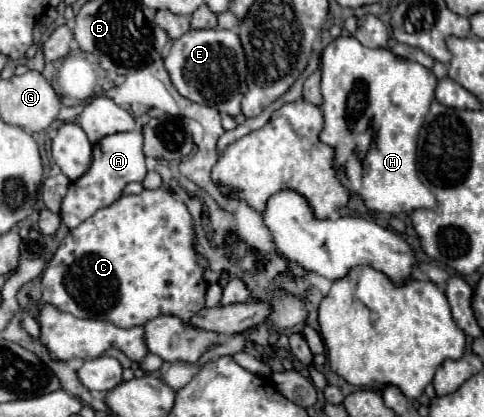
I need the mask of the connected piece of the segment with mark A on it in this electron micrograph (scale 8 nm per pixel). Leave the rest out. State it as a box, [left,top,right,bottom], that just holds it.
[61,131,147,229]

